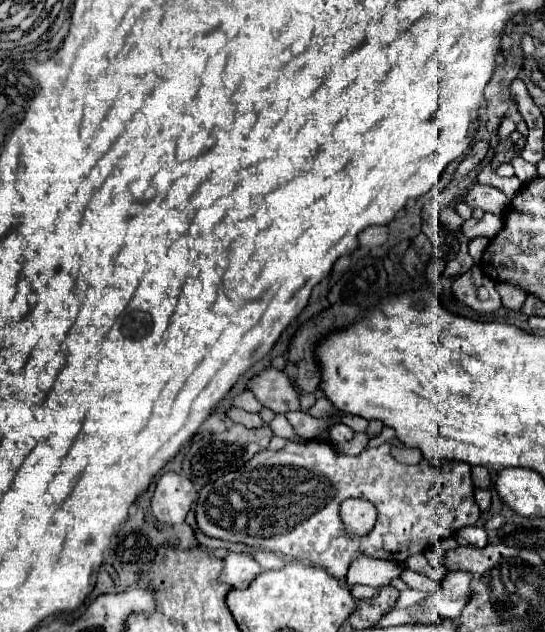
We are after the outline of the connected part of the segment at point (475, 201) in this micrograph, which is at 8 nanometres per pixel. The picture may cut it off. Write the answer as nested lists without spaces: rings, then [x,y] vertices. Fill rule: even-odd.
[[[474,181],[474,183],[468,187],[464,201],[466,201],[472,209],[480,207],[480,209],[484,209],[484,211],[488,211],[488,213],[500,215],[500,213],[506,211],[510,199],[508,199],[502,191],[498,191],[496,187]]]

